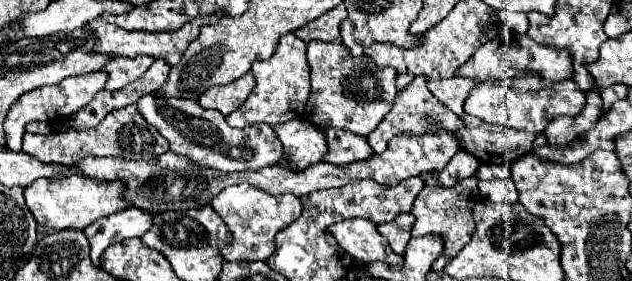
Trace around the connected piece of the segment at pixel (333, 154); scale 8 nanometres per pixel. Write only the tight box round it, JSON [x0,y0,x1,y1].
[323,129,373,165]

